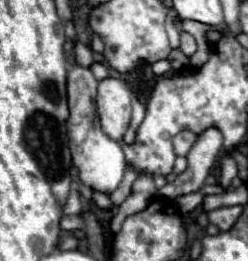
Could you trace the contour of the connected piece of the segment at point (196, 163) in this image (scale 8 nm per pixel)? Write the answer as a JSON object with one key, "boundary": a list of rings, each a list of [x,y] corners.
{"boundary":[[[209,127],[203,133],[199,133],[195,145],[187,153],[187,163],[189,163],[187,171],[181,173],[173,183],[159,189],[157,191],[159,197],[163,197],[167,201],[175,201],[179,195],[199,191],[215,165],[221,145],[223,145],[223,135],[217,127]]]}

